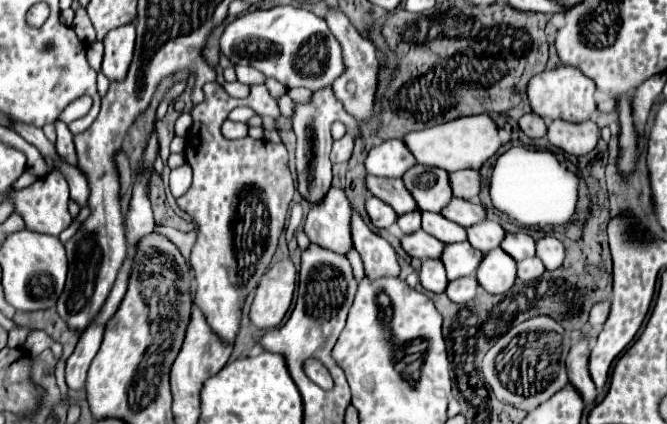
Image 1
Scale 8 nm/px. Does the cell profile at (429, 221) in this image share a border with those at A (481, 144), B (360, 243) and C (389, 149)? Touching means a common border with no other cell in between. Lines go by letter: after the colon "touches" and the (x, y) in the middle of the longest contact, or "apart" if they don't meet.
A: apart
B: apart
C: apart

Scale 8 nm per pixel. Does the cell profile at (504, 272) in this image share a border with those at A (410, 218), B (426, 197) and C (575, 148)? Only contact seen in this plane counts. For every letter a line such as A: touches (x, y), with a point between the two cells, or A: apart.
A: apart
B: apart
C: apart

